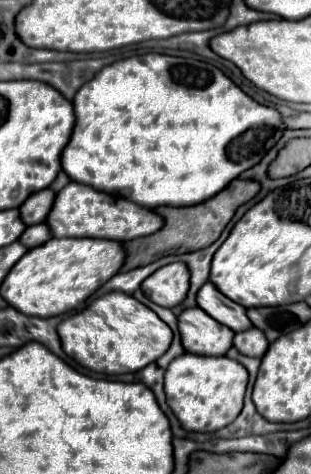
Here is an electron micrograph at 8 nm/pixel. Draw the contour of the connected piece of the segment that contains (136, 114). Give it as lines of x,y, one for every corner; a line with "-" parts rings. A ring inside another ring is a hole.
147,53
139,57
129,57
115,61
107,67
103,67
91,81
87,81
79,91
77,91
77,103
73,99
75,107
75,129
71,135
71,141
67,143
63,155
61,155
61,167
63,171
77,183
85,183
93,189
107,191
113,195
121,195
145,209
155,209
161,205
173,205
173,207
189,207
189,205
199,205
219,191
223,191
233,179
237,179
243,171
251,169
255,163
263,159
263,155
275,145
275,141
281,137
283,123
281,117
275,109
259,105
253,101
249,95
245,95
229,77
225,77
215,65
199,61
199,59
183,59
183,57
169,57
169,55
159,55
159,53

